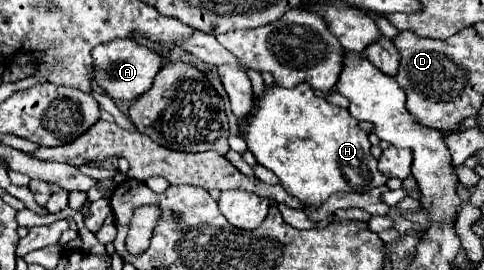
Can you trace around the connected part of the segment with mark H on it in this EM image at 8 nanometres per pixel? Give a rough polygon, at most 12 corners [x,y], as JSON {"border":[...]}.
{"border":[[308,83],[266,87],[246,143],[306,209],[386,185]]}

